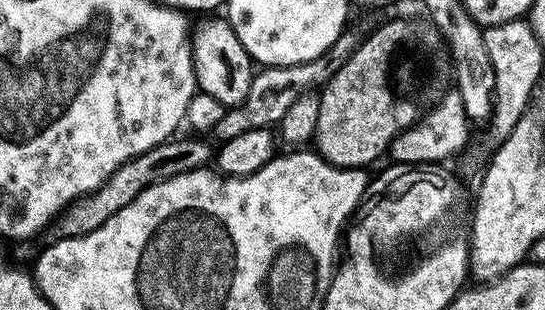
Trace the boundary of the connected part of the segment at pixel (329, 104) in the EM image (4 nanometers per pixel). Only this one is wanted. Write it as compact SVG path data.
M376 26L371 36L334 68L335 76L333 71L326 80L327 88L322 88L313 143L316 143L318 154L334 167L366 168L366 163L373 162L382 151L384 154L388 150L395 137L391 132L387 79L383 79L383 51L383 31Z

